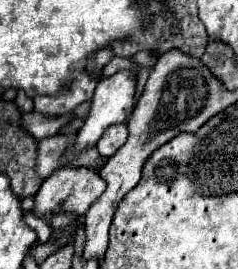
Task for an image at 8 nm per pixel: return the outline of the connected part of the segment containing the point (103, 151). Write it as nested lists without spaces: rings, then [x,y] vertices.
[[[113,124],[105,130],[101,140],[97,142],[97,150],[101,156],[115,154],[127,140],[127,126],[125,124]]]

